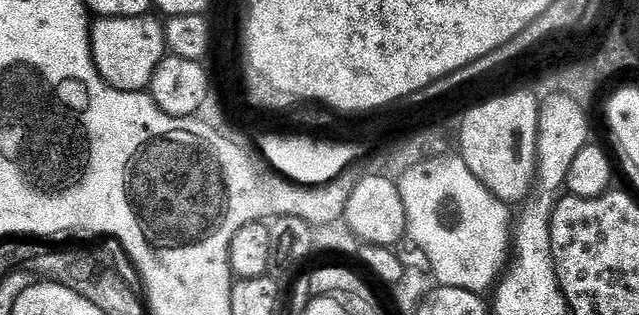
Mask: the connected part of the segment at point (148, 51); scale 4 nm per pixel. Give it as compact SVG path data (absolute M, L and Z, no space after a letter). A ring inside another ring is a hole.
M154 16L100 18L91 25L92 61L111 88L120 92L142 92L151 85L152 76L166 55L164 29Z

